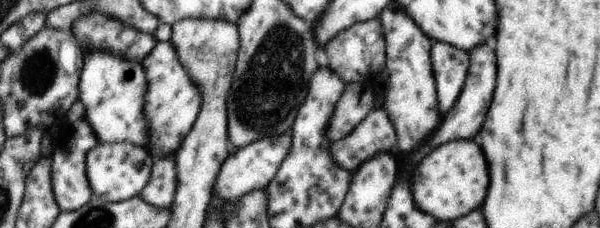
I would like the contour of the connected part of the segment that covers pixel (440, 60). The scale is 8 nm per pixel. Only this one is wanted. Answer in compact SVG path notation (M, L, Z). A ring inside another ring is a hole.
M435 42L431 48L431 66L437 82L439 108L441 112L449 112L459 98L467 78L467 52L457 52L457 48L447 42Z

